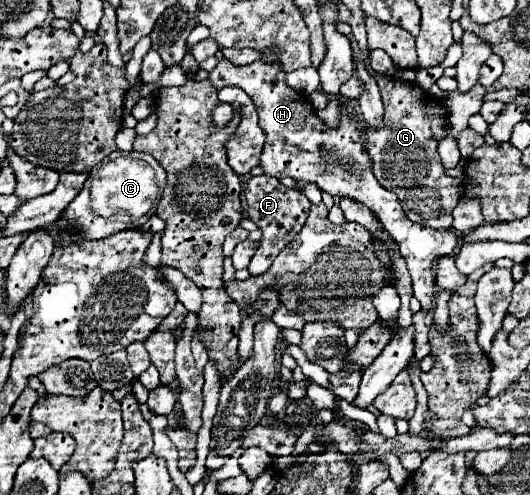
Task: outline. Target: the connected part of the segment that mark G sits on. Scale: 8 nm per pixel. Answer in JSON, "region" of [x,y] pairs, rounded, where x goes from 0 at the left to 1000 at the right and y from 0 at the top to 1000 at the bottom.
{"region":[[[713,147],[706,152],[706,160],[717,176],[717,192],[721,192],[725,220],[728,220],[725,248],[721,248],[721,261],[713,261],[713,265],[702,265],[698,253],[691,253],[691,248],[683,248],[683,261],[691,261],[687,293],[706,325],[709,362],[717,366],[721,378],[728,378],[751,394],[755,414],[766,426],[774,446],[826,463],[826,467],[853,467],[853,422],[875,394],[875,370],[872,370],[872,362],[842,354],[842,341],[838,341],[830,313],[823,305],[826,285],[842,273],[842,257],[845,257],[842,216],[823,196],[796,184],[785,168],[762,168],[747,156],[713,152]]]}

